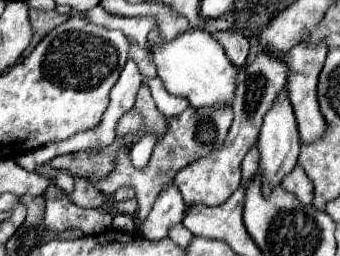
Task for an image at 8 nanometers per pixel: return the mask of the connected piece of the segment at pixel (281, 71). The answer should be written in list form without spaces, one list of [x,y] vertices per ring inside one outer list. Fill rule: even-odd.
[[[258,52],[258,56],[254,58],[254,62],[248,68],[240,68],[238,90],[236,90],[234,102],[232,102],[234,122],[232,122],[226,142],[218,150],[208,154],[206,158],[200,158],[200,160],[192,162],[190,166],[182,168],[174,178],[174,186],[180,190],[180,194],[188,206],[196,206],[196,204],[218,206],[218,204],[224,204],[238,190],[240,180],[242,180],[240,164],[242,164],[246,152],[250,150],[250,146],[256,142],[264,114],[268,112],[274,98],[278,96],[278,90],[282,90],[282,86],[286,82],[286,74],[288,74],[286,62],[282,60],[282,56],[272,54],[272,52]]]

